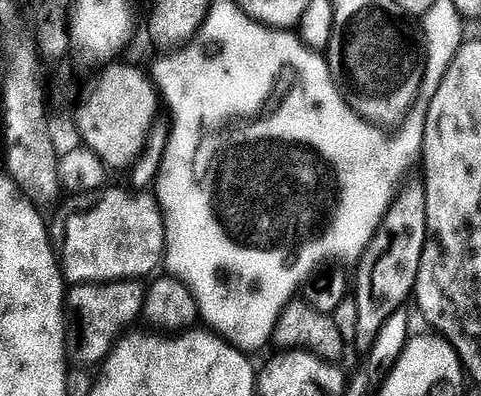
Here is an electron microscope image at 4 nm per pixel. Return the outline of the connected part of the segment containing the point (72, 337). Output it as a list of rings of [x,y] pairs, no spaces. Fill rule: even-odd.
[[[115,281],[112,283],[80,283],[71,286],[64,295],[64,310],[68,330],[66,333],[66,349],[68,359],[75,368],[97,368],[110,354],[110,348],[119,338],[125,323],[142,315],[142,306],[146,300],[146,287],[138,281]],[[78,323],[82,323],[82,343],[86,347],[78,347]]]

